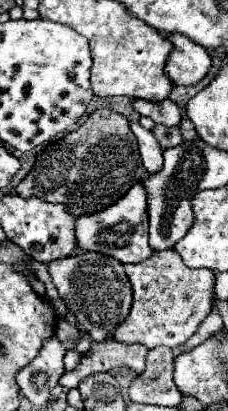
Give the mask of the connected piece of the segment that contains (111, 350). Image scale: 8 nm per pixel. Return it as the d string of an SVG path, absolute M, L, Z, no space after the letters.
M116 340L92 344L88 354L82 356L80 364L74 370L66 372L58 384L64 388L78 388L80 380L84 380L86 376L96 374L96 372L110 372L122 366L134 370L136 374L142 374L146 368L146 354L148 350L140 344L128 346Z

